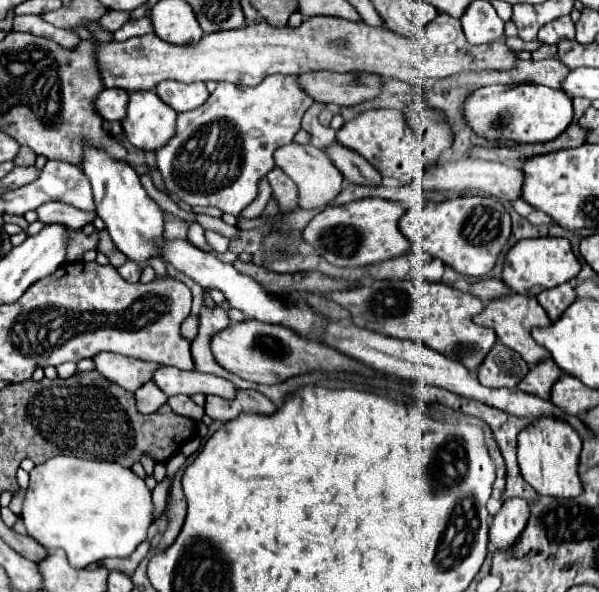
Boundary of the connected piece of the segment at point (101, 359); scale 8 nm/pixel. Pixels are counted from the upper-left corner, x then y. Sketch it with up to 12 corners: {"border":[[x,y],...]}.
{"border":[[97,353],[95,369],[125,391],[137,391],[157,363]]}

